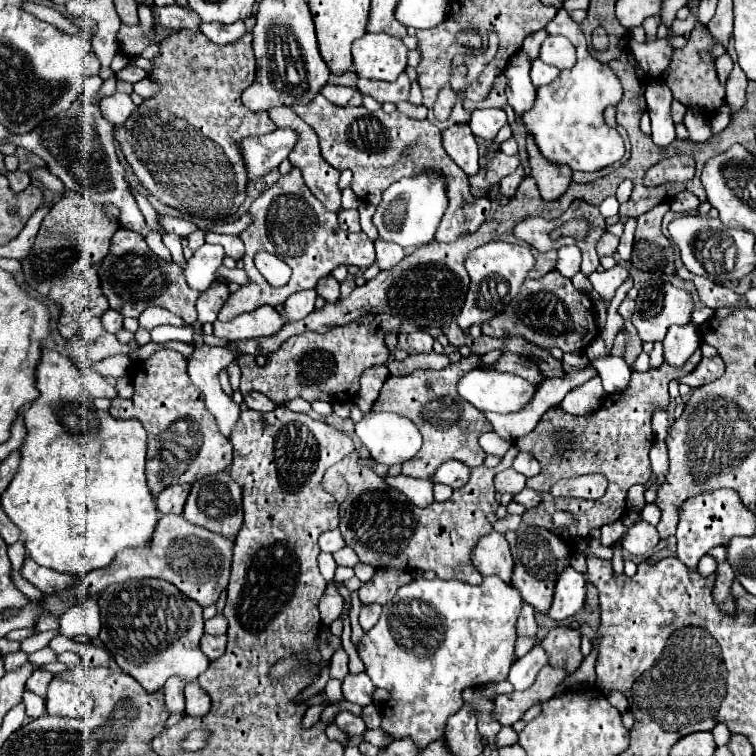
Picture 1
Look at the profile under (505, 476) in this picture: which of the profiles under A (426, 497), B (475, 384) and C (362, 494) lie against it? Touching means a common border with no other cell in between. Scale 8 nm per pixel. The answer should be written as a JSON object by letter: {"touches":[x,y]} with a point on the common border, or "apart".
{"A":"apart","B":"apart","C":{"touches":[496,475]}}

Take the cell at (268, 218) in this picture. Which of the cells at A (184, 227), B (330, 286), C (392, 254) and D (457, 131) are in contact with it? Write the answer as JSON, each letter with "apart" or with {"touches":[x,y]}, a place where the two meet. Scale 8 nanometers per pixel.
{"A":"apart","B":{"touches":[320,279]},"C":{"touches":[375,251]},"D":"apart"}

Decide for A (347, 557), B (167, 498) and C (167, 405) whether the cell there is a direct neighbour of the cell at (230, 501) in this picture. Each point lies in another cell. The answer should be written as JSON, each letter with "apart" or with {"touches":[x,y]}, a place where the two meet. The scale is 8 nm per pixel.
{"A":"apart","B":{"touches":[186,498]},"C":{"touches":[209,474]}}

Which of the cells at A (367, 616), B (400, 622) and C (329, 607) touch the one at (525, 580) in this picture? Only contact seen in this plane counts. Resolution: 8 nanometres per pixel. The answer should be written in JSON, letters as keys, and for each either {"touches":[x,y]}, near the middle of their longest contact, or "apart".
{"A":"apart","B":{"touches":[518,592]},"C":"apart"}

